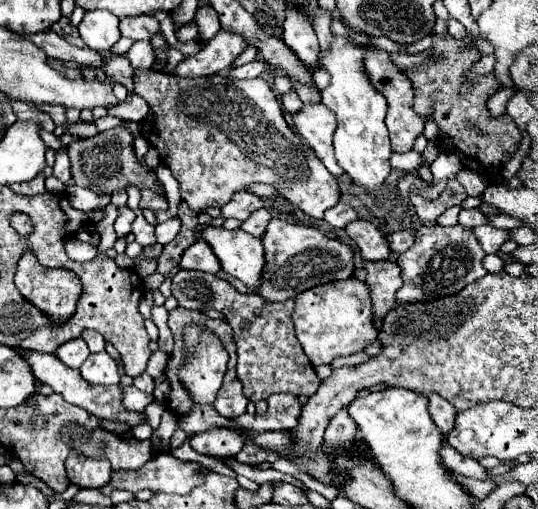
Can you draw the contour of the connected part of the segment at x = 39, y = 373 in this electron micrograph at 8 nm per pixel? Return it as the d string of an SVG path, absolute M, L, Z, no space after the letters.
M16 349L16 353L26 359L26 363L30 365L32 375L40 383L52 387L54 393L62 395L68 403L74 403L74 405L82 407L82 409L90 411L92 415L96 415L100 419L124 421L128 425L136 425L136 423L142 423L144 421L144 415L142 413L128 413L124 407L120 407L120 385L110 385L110 387L104 387L104 385L88 385L80 377L80 371L78 369L66 367L54 353L38 353L38 351L28 351L28 349Z

